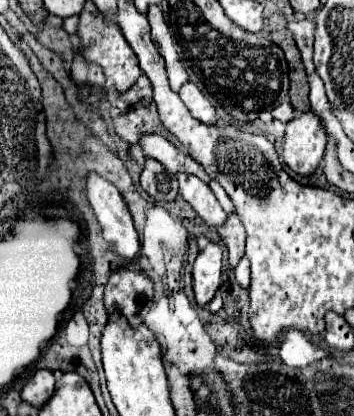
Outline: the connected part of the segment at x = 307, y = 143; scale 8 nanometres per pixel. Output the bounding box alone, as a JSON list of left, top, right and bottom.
[284,111,326,175]

